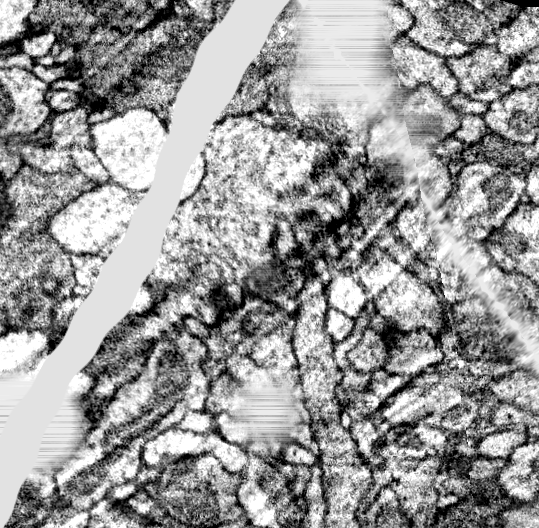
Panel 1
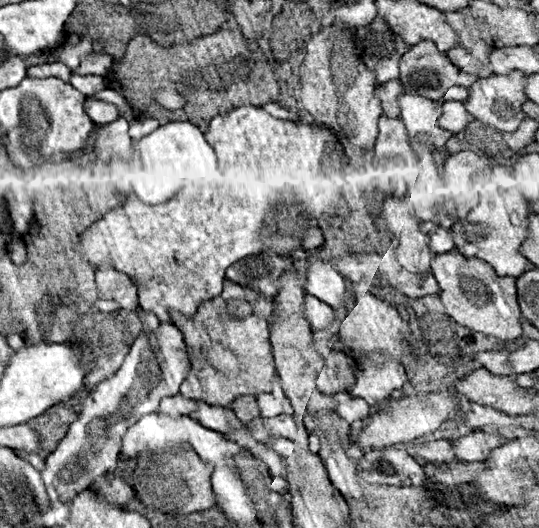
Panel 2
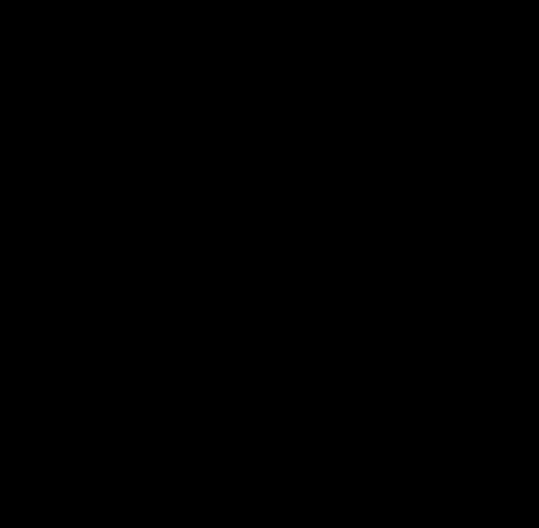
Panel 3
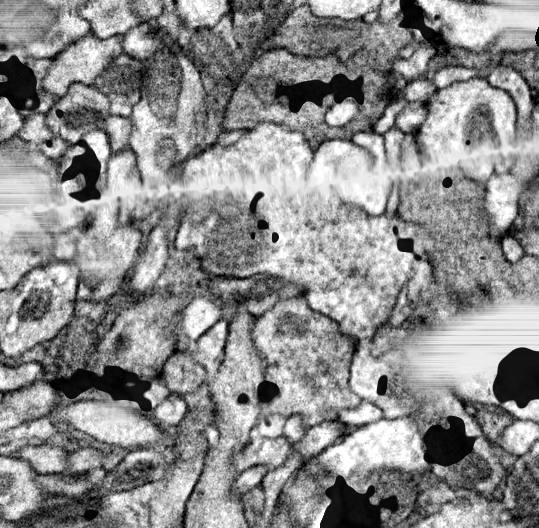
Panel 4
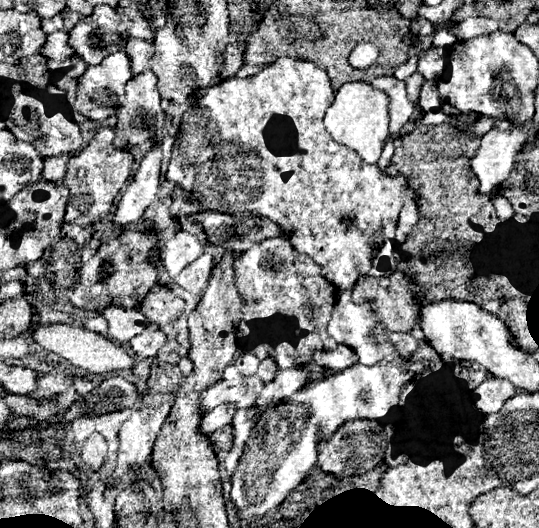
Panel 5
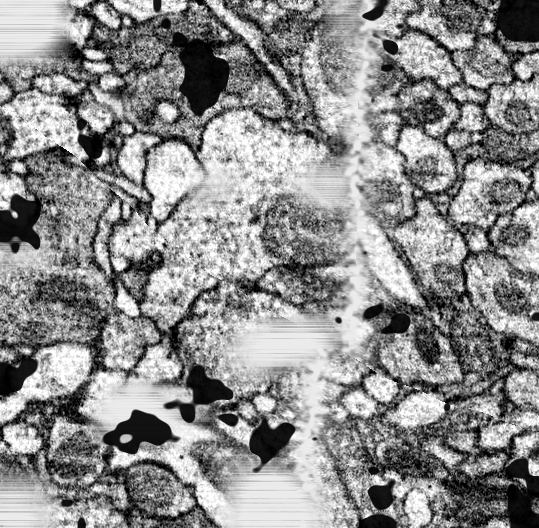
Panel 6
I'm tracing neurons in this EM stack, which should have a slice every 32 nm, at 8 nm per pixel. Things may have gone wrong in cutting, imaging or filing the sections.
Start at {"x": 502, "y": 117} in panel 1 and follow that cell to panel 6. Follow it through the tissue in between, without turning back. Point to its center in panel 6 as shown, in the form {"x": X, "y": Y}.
{"x": 517, "y": 107}

